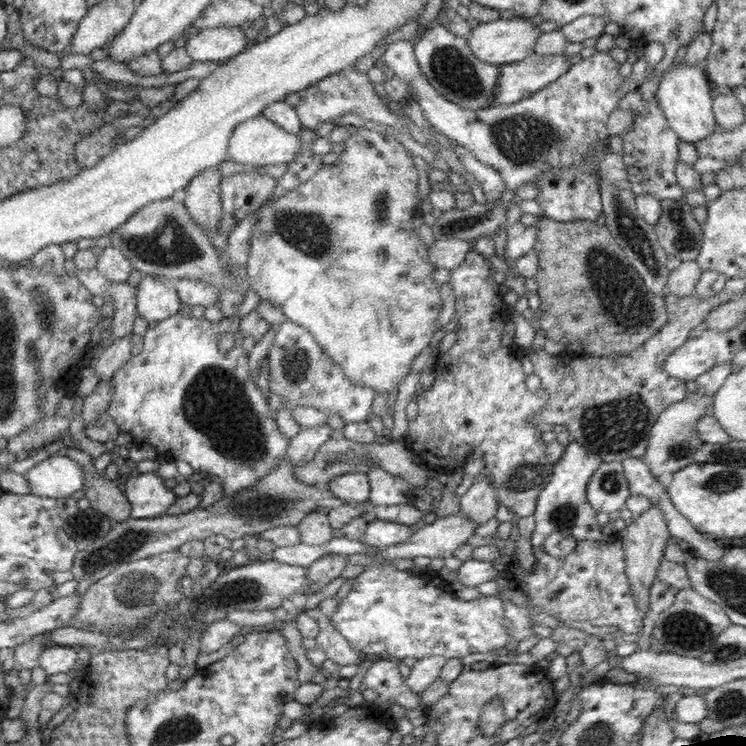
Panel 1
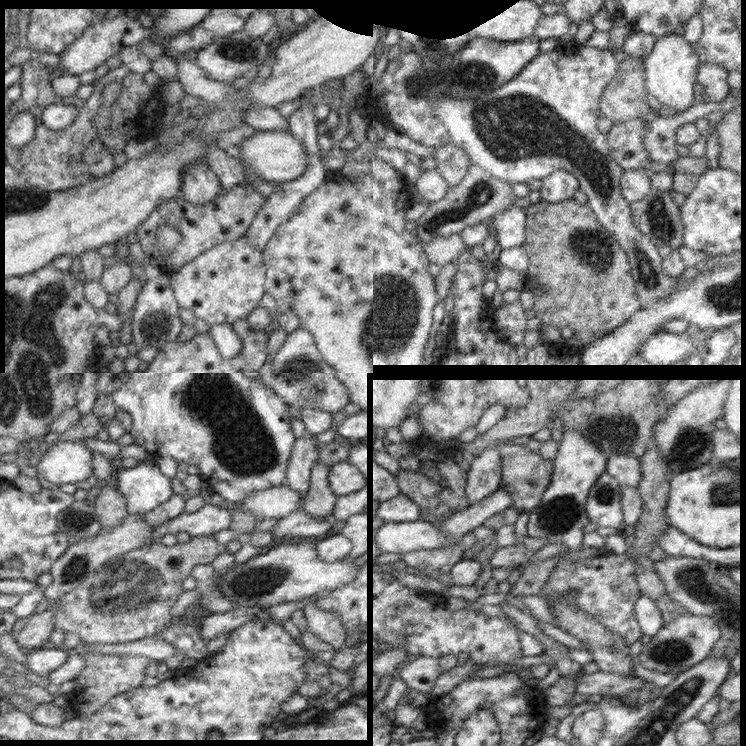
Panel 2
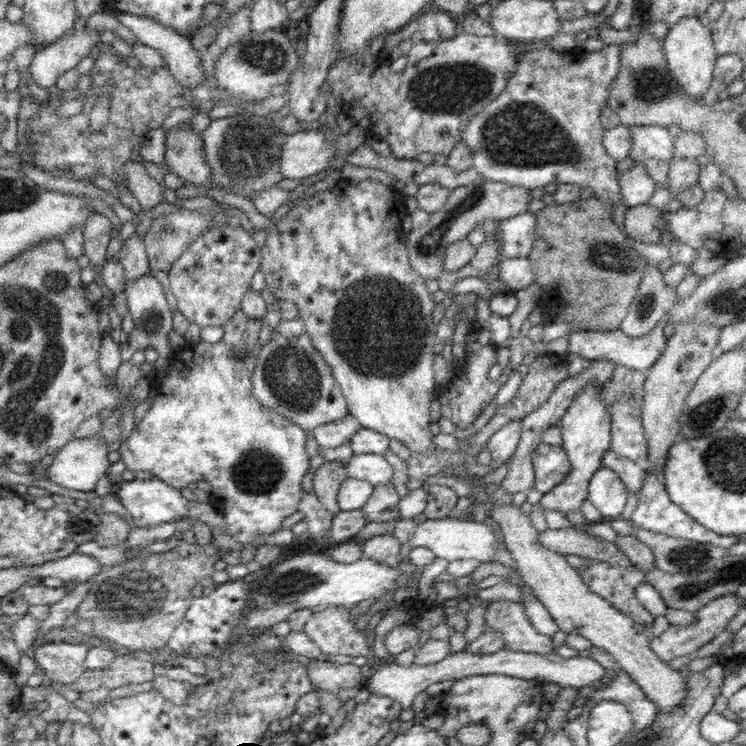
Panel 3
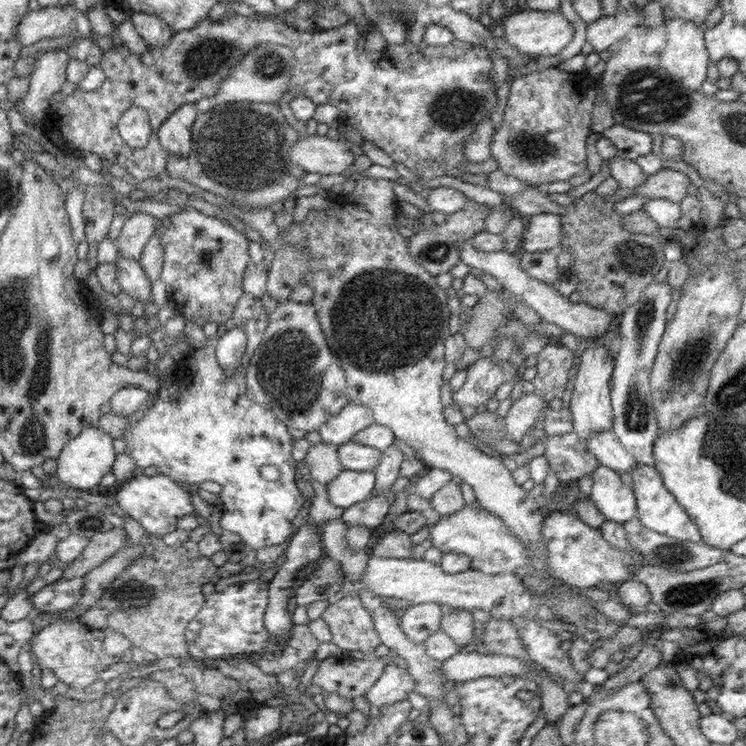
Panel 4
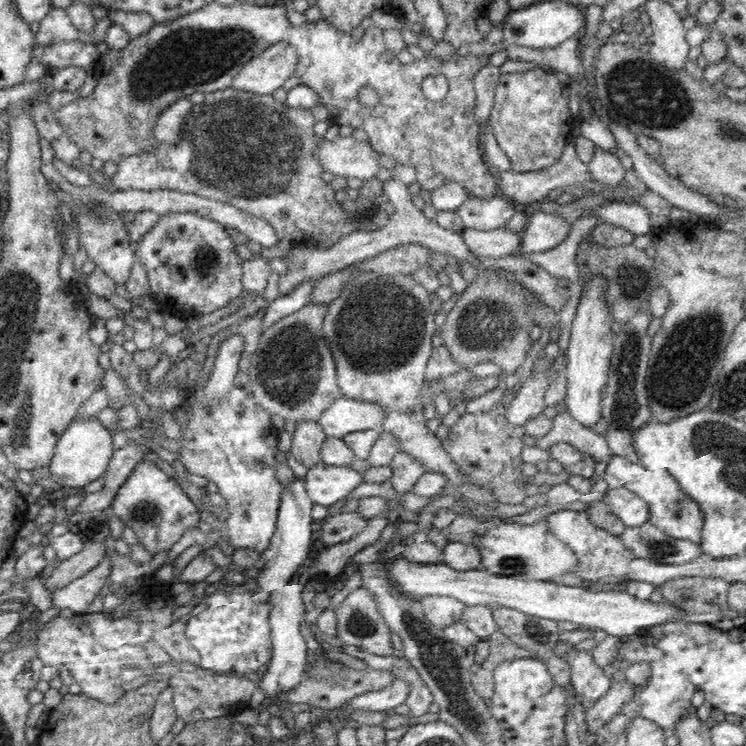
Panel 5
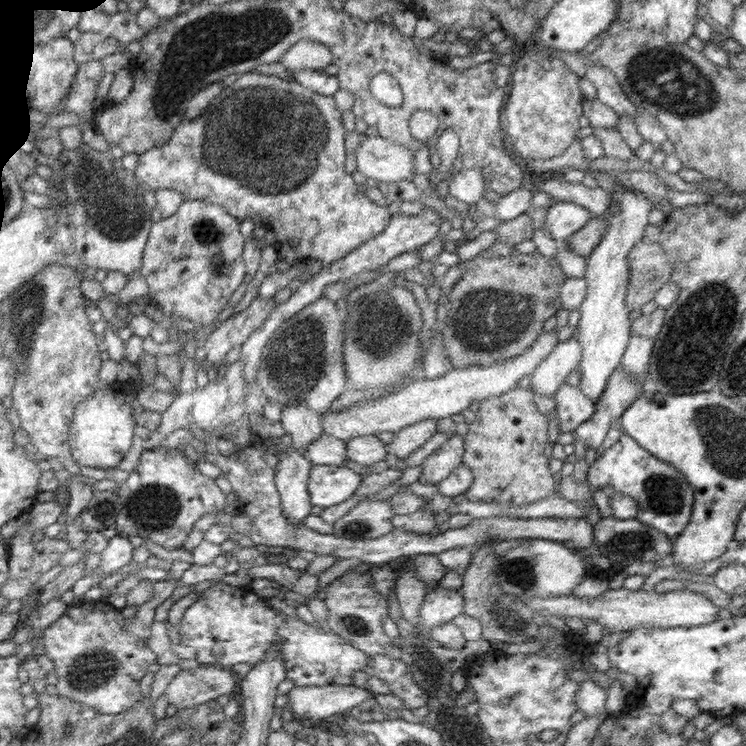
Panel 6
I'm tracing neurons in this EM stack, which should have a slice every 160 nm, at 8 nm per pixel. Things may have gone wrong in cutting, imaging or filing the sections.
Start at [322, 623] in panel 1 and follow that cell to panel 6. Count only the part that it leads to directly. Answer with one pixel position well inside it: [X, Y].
[355, 607]

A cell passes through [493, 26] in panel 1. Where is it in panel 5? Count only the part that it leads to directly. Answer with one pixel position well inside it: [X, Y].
[545, 25]

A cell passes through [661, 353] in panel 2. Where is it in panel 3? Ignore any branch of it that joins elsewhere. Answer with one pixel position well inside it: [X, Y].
[639, 354]

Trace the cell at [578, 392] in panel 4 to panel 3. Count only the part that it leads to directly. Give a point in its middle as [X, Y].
[586, 425]

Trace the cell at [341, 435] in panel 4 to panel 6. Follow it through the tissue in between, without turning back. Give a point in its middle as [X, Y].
[424, 400]

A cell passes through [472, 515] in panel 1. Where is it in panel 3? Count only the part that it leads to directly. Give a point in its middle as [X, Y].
[502, 444]

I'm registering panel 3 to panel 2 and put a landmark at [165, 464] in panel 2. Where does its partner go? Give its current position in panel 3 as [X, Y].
[174, 478]

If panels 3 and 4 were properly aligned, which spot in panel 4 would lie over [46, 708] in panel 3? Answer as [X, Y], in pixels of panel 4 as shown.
[43, 710]

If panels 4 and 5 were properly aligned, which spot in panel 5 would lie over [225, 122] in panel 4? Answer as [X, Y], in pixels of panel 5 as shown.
[220, 121]

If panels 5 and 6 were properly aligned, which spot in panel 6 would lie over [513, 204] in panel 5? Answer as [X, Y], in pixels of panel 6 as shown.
[519, 200]

